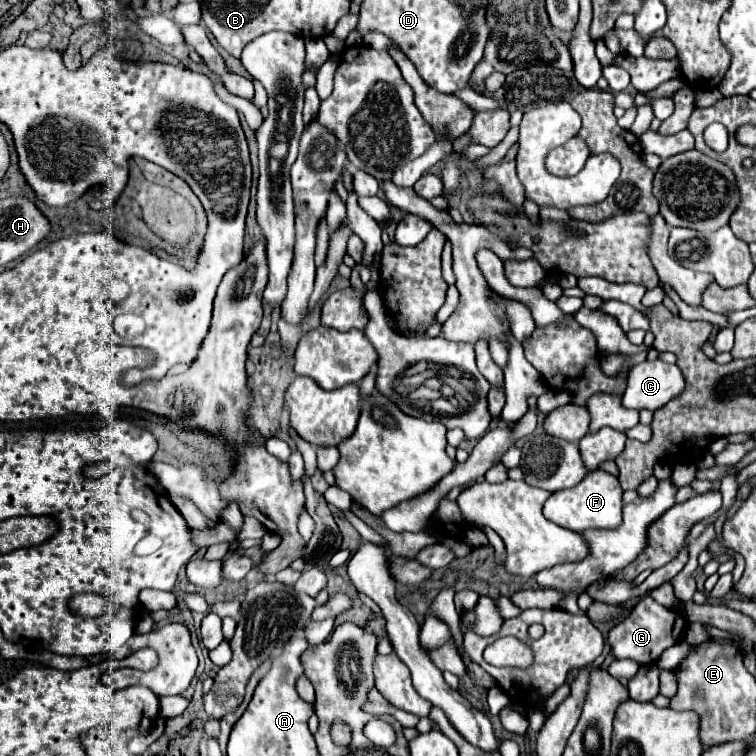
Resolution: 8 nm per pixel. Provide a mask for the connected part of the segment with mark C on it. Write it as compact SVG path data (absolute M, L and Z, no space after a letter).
M659 359L643 361L629 373L627 389L623 393L623 405L627 409L655 411L677 397L683 387L685 379L677 365L667 365Z

